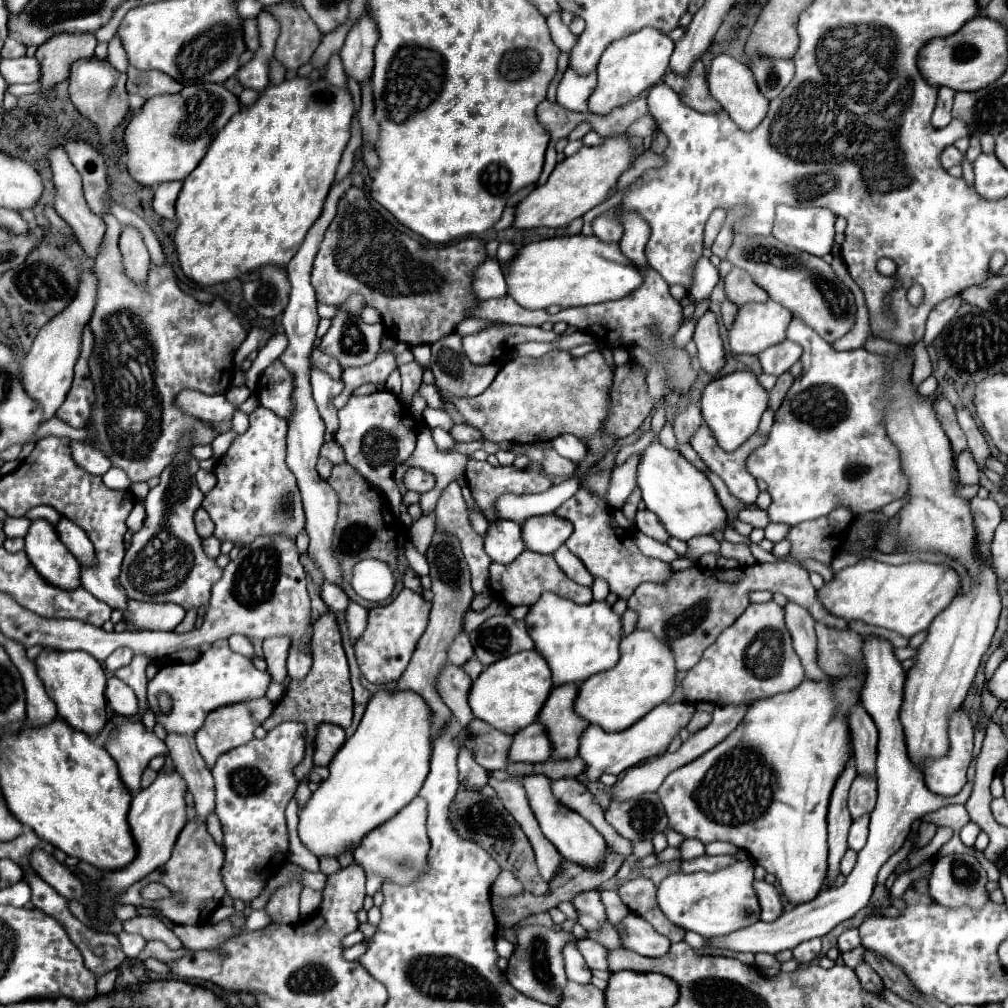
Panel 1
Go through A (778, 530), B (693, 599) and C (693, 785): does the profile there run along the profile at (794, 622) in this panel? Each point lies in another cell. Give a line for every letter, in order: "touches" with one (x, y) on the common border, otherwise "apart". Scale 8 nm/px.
A: apart
B: touches (804, 607)
C: touches (816, 680)

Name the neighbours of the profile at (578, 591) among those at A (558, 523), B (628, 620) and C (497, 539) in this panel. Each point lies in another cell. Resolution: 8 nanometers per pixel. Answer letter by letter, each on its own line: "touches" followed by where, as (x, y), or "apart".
A: touches (539, 552)
B: apart
C: touches (510, 562)

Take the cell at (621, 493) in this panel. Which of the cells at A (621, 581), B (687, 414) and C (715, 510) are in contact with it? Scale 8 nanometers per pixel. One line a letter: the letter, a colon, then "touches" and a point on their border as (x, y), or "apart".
A: touches (606, 493)
B: apart
C: touches (636, 471)

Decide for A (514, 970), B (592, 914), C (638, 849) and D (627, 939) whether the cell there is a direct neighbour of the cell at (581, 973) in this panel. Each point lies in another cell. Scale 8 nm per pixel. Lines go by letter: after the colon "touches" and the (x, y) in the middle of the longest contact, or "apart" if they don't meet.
A: touches (564, 960)
B: apart
C: apart
D: apart

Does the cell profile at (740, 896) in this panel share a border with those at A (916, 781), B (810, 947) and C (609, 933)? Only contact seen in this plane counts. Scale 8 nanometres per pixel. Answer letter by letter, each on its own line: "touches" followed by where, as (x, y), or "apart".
A: touches (734, 930)
B: apart
C: apart

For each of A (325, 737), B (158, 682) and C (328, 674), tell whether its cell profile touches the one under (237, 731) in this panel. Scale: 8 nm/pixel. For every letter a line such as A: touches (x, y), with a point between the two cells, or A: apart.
A: apart
B: touches (225, 706)
C: touches (269, 715)

